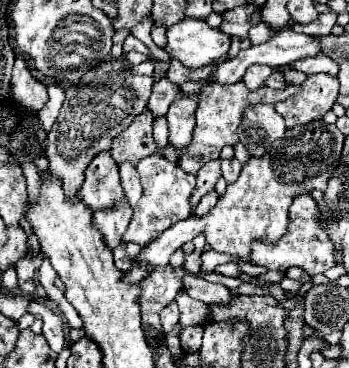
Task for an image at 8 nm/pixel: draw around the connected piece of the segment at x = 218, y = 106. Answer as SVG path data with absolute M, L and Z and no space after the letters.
M243 81L235 83L235 85L205 85L199 94L199 107L195 113L197 125L191 137L191 145L187 145L187 149L183 149L181 157L179 157L179 165L187 171L187 173L197 173L203 163L211 161L211 159L219 159L219 153L225 145L235 145L239 141L237 137L237 127L241 121L241 115L245 111L247 105L255 105L255 103L271 103L275 105L277 101L287 99L289 95L293 95L293 91L297 91L297 87L285 87L285 89L255 89L249 91Z

